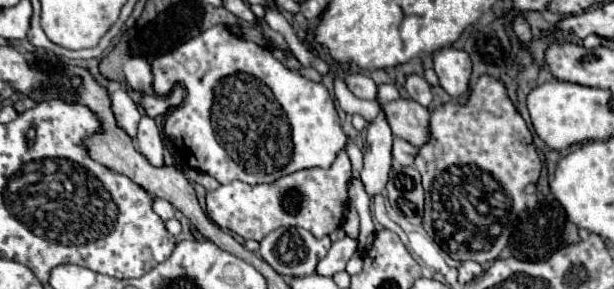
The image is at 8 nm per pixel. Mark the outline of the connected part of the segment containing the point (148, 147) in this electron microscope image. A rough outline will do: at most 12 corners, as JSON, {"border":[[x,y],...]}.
{"border":[[143,115],[137,149],[151,165],[163,165],[165,150],[155,119]]}

